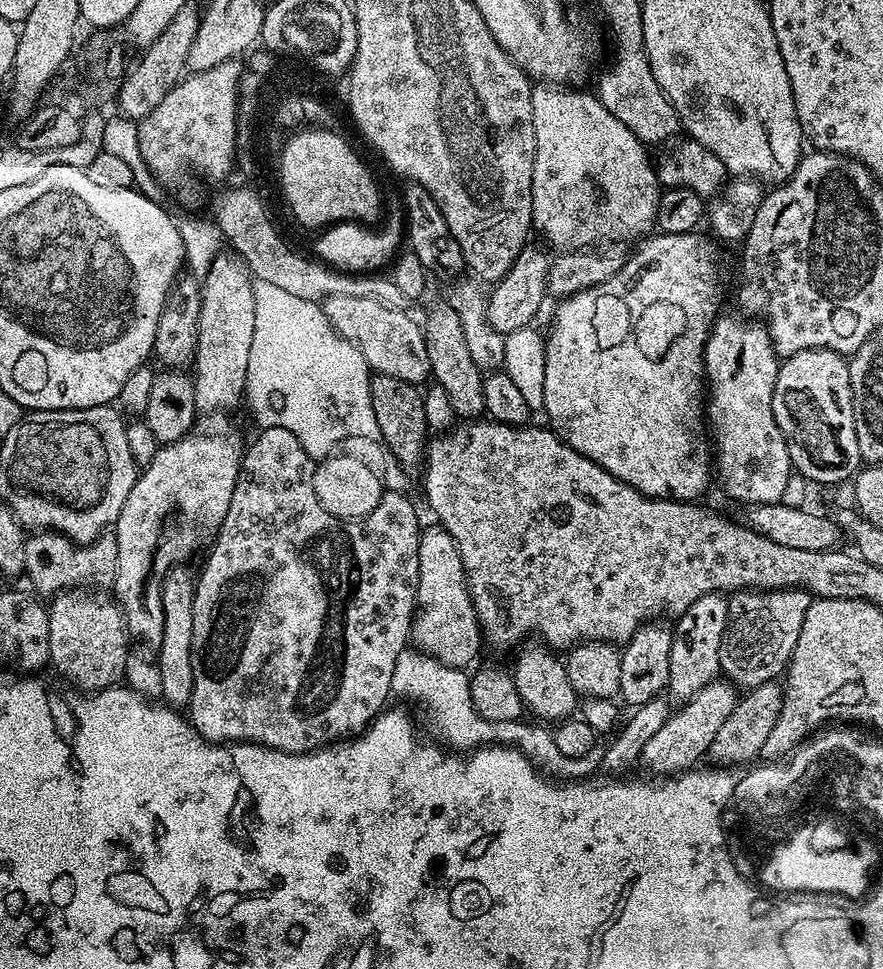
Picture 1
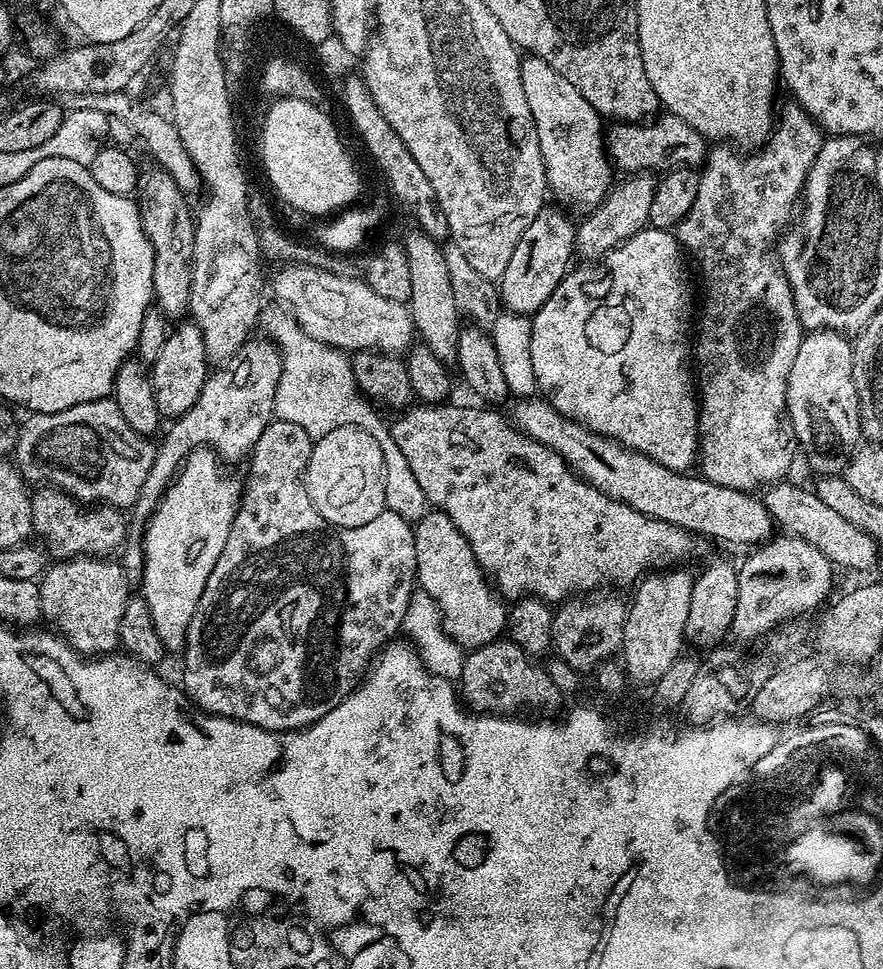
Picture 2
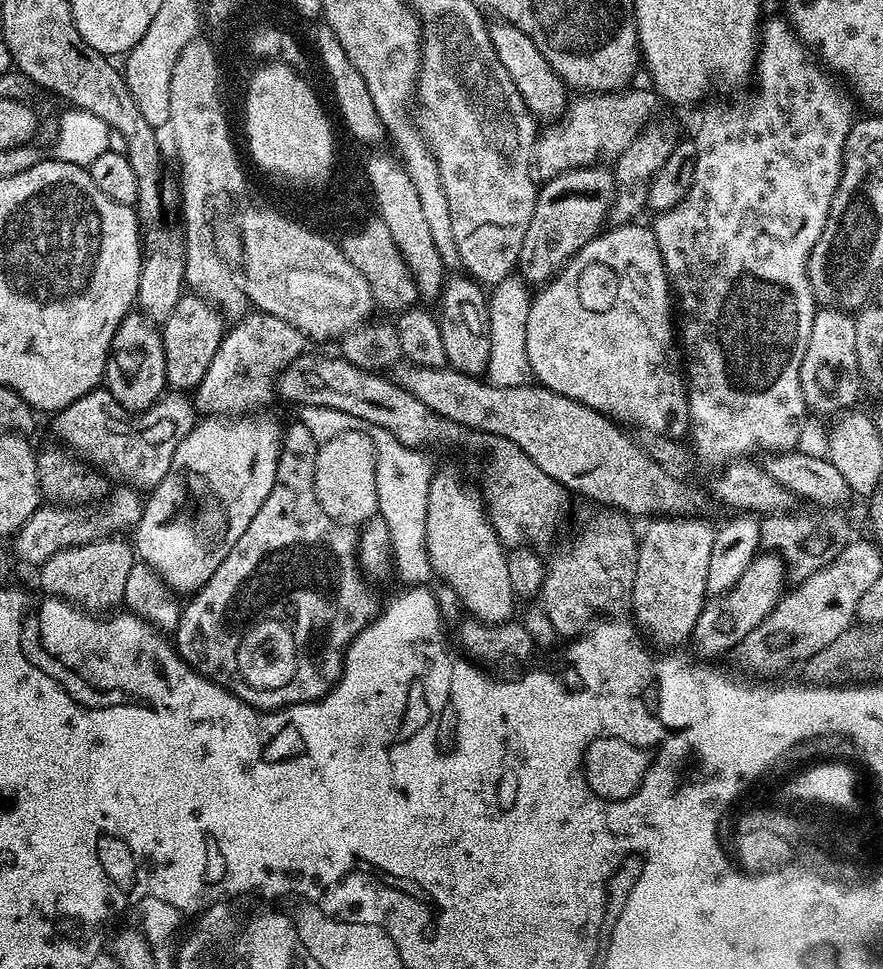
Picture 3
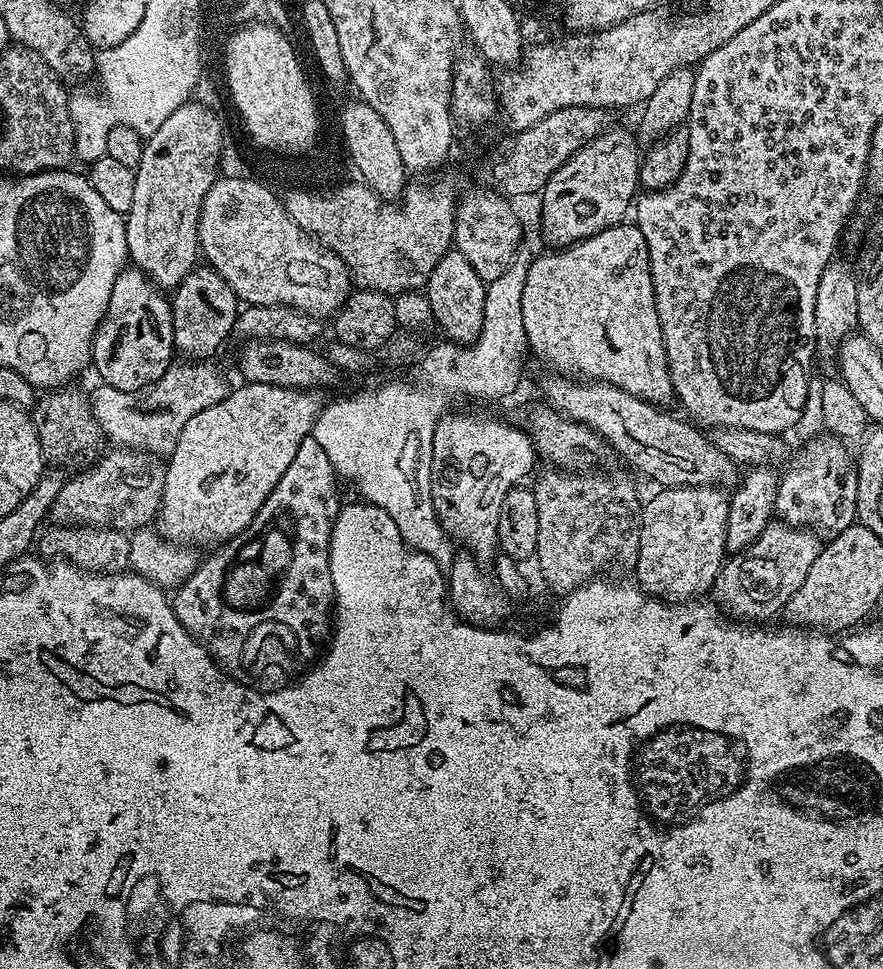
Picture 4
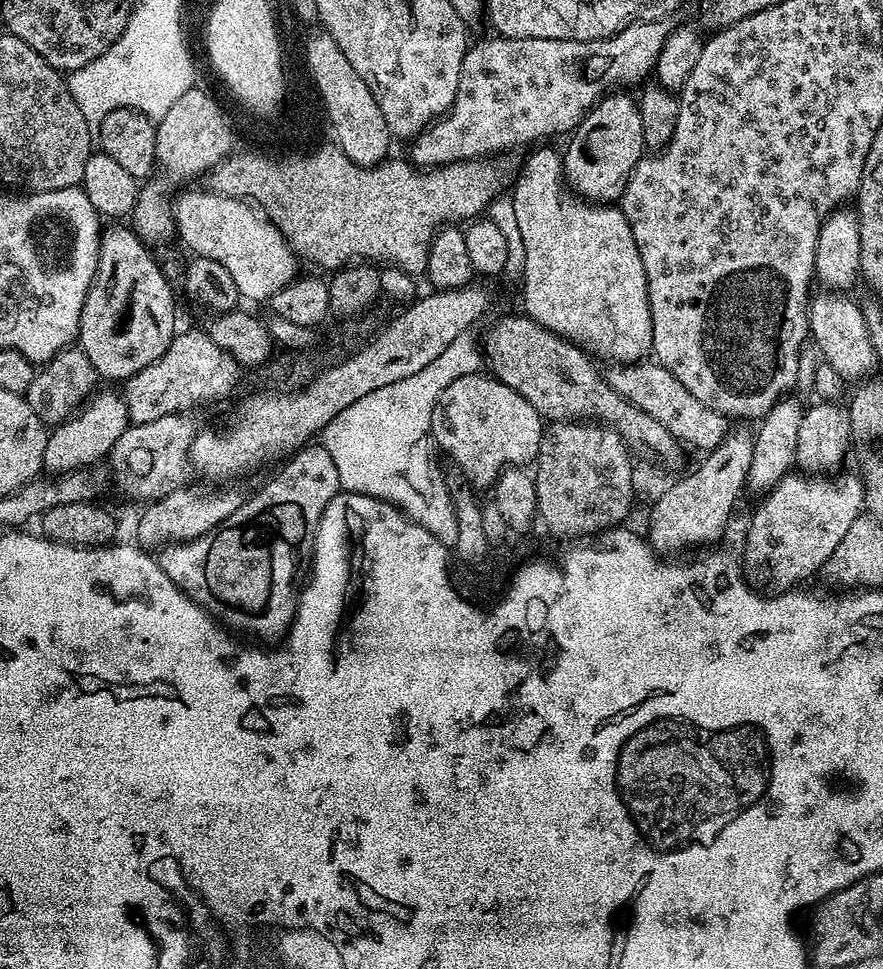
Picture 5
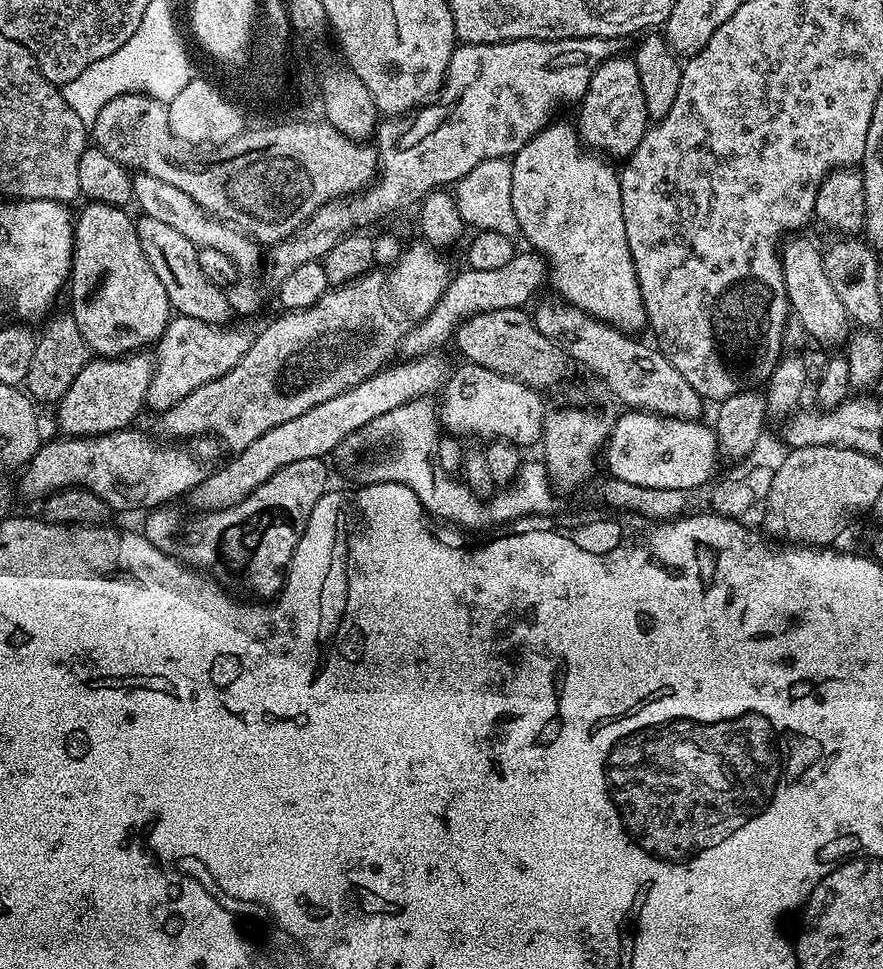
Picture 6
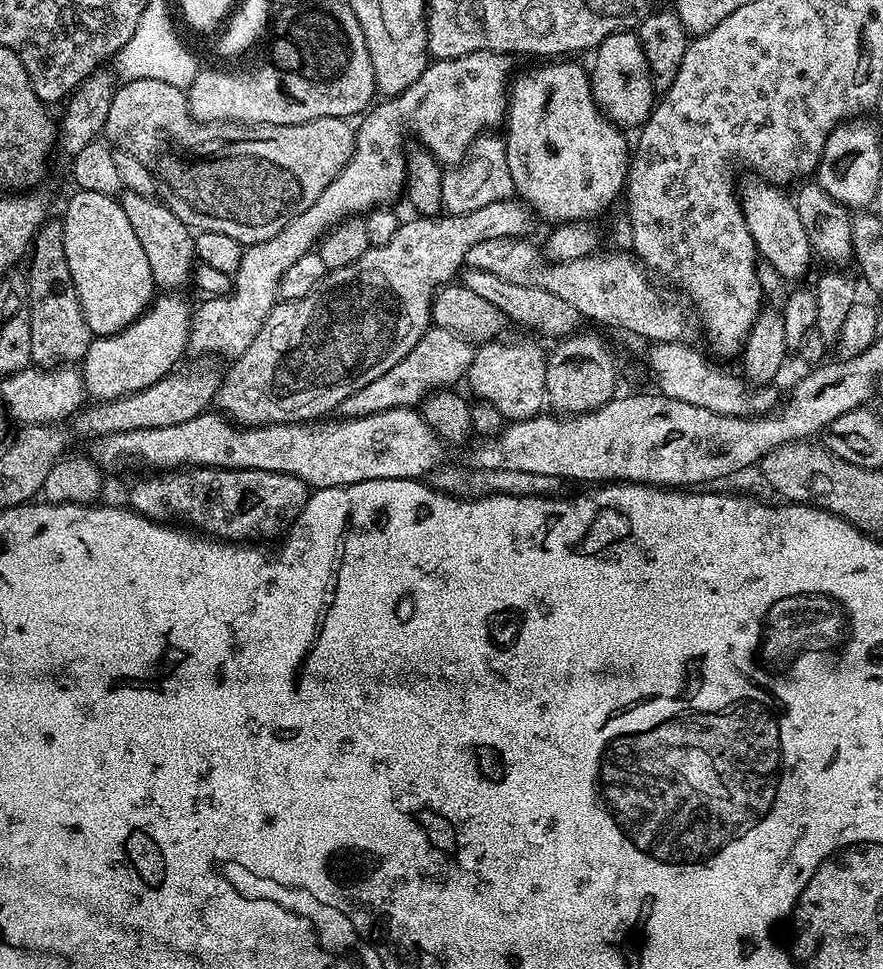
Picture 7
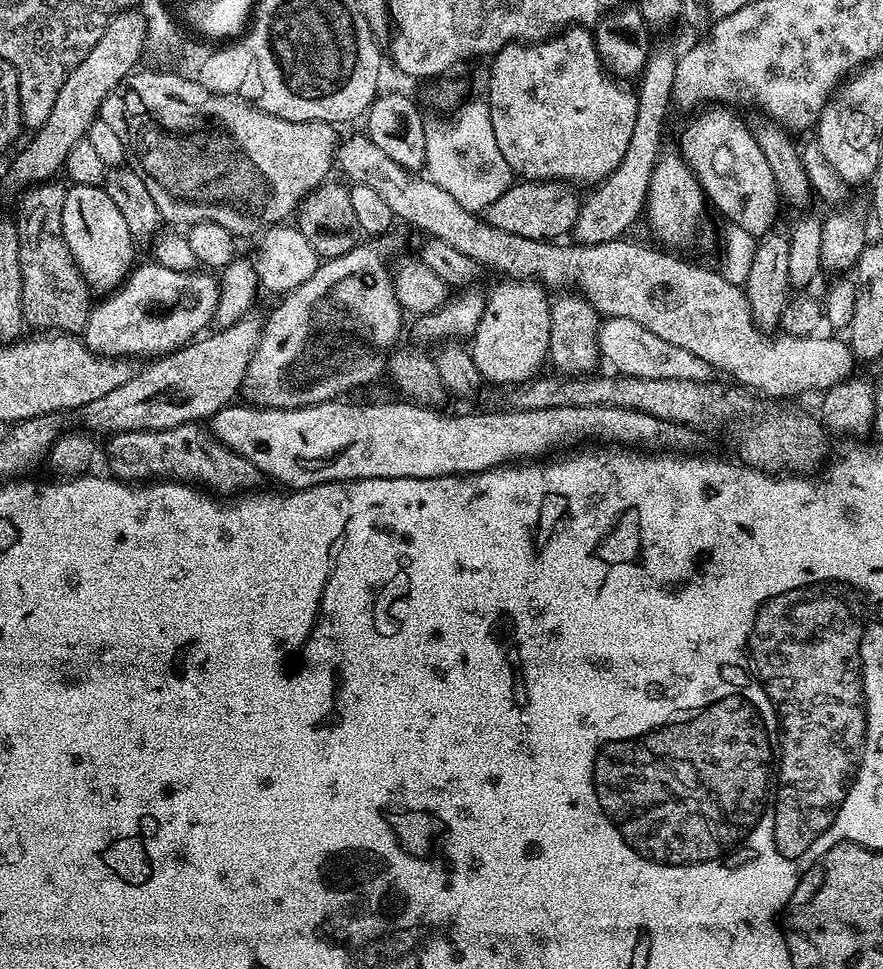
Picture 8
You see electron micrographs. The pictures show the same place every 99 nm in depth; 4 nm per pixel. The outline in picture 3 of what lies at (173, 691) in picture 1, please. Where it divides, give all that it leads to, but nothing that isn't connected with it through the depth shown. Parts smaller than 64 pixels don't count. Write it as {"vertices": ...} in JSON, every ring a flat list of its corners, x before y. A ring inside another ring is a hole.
{"vertices":[[257,410,243,416,210,416,201,419,192,427,190,434,186,434,186,438,178,442,178,450,174,450,174,462,170,462,170,474,166,474,166,478,162,478,162,482,158,482,158,486,147,493,144,513,134,529,134,535,136,535,134,551,143,563,149,564,168,583,173,592,191,594,202,586,206,586,206,582,210,582,214,570,218,570,218,566,222,566,222,561,226,559,226,554,234,550,234,542,238,542,238,538,246,534,246,526,254,522,254,514,262,510,262,502,266,502,270,490,276,485,276,471,282,443,282,424,279,424,274,417,267,416,266,413,267,411]]}

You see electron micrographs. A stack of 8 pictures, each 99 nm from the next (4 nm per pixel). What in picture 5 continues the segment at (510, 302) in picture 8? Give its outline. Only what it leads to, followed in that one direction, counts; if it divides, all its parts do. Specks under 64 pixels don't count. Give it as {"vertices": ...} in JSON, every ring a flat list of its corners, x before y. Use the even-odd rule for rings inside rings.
{"vertices":[[491,374,463,376,458,378,458,382,450,382,450,386,446,386,442,394,438,394,432,415,432,439,435,447,439,451,441,448,462,475,480,490,491,489,506,468,531,465,540,449,545,427,545,421,538,410,534,410,534,406,530,406,530,402,526,402,526,398,518,394,518,390,510,390,510,386]]}

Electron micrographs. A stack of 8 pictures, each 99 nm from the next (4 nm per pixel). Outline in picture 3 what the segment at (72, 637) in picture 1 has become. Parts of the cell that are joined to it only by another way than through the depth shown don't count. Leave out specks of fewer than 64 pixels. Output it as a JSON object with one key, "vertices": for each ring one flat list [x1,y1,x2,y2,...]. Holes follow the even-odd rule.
{"vertices":[[124,538,95,540,82,546,58,550,53,556,46,558,46,562,38,568,40,584,49,596,69,601,86,612,104,614,123,605,126,578,137,560,133,545,129,541,127,544]]}

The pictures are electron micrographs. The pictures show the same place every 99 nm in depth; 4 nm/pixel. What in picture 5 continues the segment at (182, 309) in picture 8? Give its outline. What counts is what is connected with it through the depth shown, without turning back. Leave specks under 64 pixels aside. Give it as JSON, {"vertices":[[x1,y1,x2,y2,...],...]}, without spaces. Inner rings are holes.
{"vertices":[[97,391,77,408,70,419,63,420,49,431,43,471,61,476,63,472,77,472,80,468,99,465,99,460,111,453,114,442,122,438,129,426,128,407,123,395,119,391]]}

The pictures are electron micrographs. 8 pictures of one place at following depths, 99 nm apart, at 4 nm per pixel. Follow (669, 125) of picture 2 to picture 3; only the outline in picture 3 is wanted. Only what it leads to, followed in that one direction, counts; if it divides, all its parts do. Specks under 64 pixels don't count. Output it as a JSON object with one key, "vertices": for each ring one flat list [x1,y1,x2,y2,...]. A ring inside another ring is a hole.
{"vertices":[[636,87,623,92,584,94,573,104,571,101,564,115,537,135,532,155,537,181,552,180,570,168,591,168,601,162,615,162,651,121,648,119,652,116,652,103,658,100,655,91]]}

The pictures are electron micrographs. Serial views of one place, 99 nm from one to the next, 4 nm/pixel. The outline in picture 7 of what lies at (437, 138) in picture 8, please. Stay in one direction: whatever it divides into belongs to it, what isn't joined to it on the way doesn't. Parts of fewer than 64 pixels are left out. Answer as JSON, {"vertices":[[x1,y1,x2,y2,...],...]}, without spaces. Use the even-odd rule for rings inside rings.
{"vertices":[[485,134,475,140,459,164,449,167,443,176,442,194,445,211,449,215,470,213,491,202,509,200,515,188,507,165,505,144,501,137]]}

